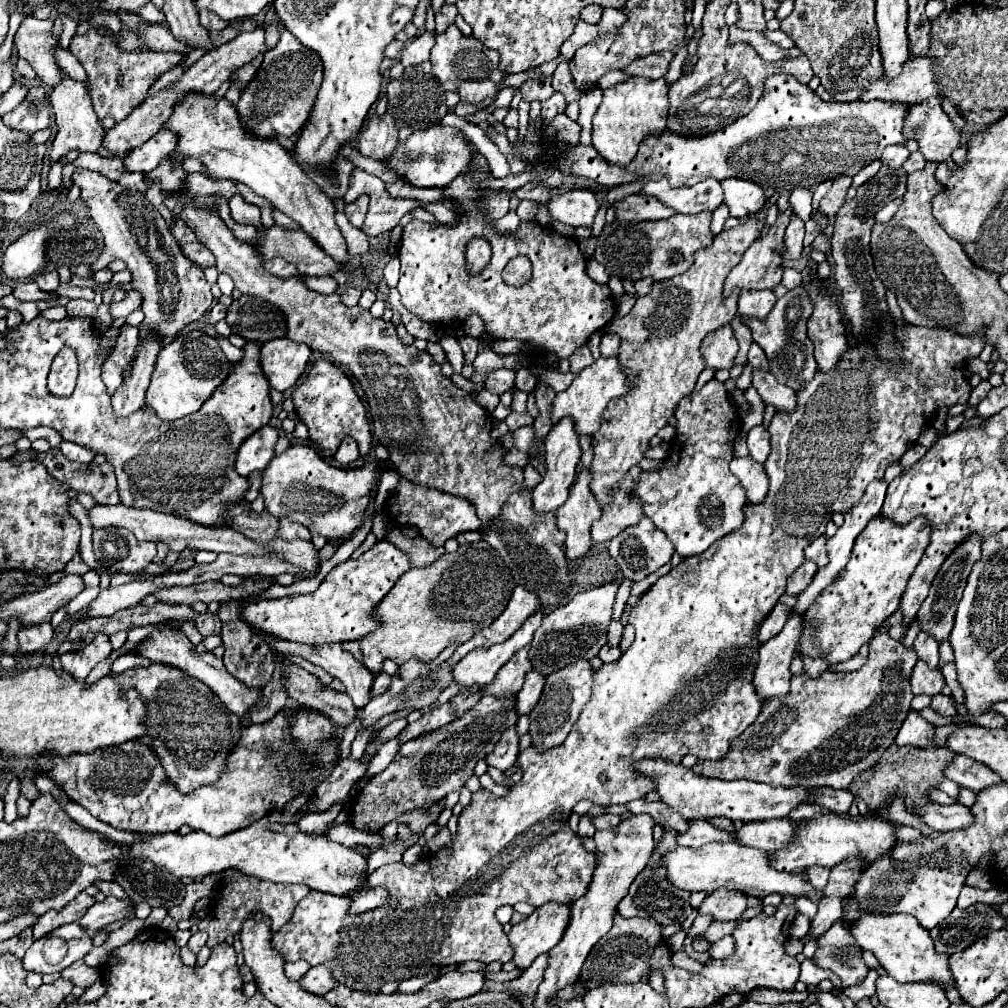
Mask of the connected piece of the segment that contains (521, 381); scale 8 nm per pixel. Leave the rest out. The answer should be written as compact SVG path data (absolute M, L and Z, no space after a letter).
M519 369L515 379L515 389L531 393L535 389L535 377L529 377L529 369Z

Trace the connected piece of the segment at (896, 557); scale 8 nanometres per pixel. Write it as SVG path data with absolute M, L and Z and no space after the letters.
M883 515L871 519L867 523L867 529L857 537L853 553L851 553L849 563L845 565L843 573L839 573L839 577L835 577L835 581L827 589L823 589L823 593L819 593L819 601L815 601L815 605L811 605L811 609L807 609L799 655L823 657L829 663L847 661L853 655L857 655L861 645L865 645L873 637L875 629L879 629L881 623L899 609L899 601L905 593L907 581L909 581L911 573L915 571L917 563L921 561L921 557L929 545L929 537L931 537L931 525L925 517L915 517L915 521L909 521L907 525L887 521Z

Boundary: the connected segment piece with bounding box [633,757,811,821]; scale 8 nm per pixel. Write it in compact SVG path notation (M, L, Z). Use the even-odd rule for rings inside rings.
M649 759L637 761L633 769L641 775L647 775L653 781L653 791L659 793L659 799L677 811L685 819L711 819L711 817L727 817L727 819L741 819L741 821L763 821L773 817L787 817L793 807L805 803L811 789L803 787L769 787L755 781L735 779L735 781L721 781L721 779L707 779L703 775L695 775L691 769L683 767L681 763L671 763L663 759Z

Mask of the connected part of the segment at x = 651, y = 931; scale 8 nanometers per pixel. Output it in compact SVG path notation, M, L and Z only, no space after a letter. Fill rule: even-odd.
M615 915L613 929L591 949L589 953L589 967L581 973L581 983L591 989L607 983L637 983L641 975L649 969L647 961L653 953L653 949L661 943L661 925L651 919L631 917L623 919L621 915Z

